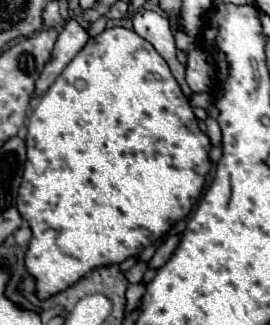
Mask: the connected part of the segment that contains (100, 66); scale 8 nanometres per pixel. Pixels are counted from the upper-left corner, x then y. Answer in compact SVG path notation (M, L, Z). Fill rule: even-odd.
M105 29L101 35L89 39L63 69L27 119L27 161L17 193L17 209L33 233L25 251L25 267L35 277L41 301L77 283L97 267L119 265L129 257L137 257L177 221L189 217L211 171L211 141L197 127L197 121L189 123L191 119L197 119L193 107L169 65L133 29Z

